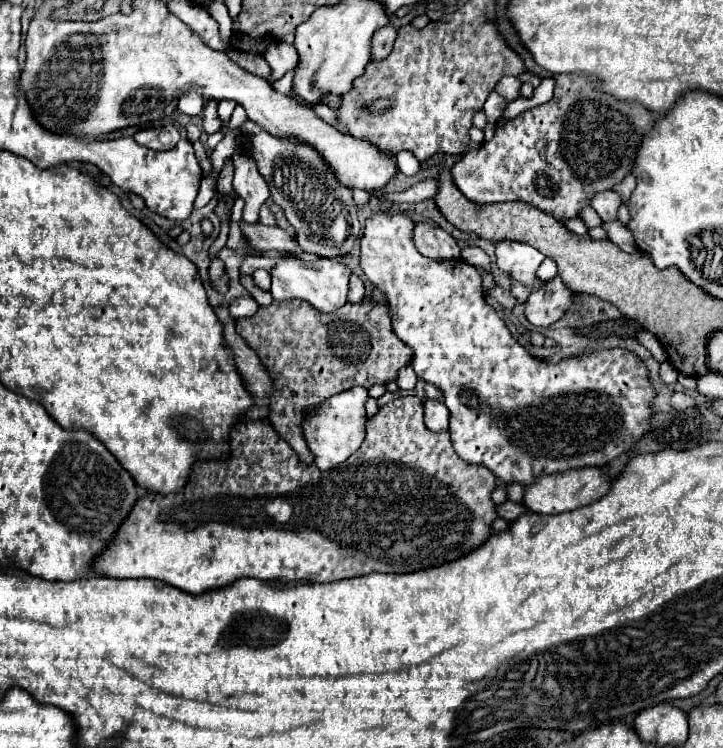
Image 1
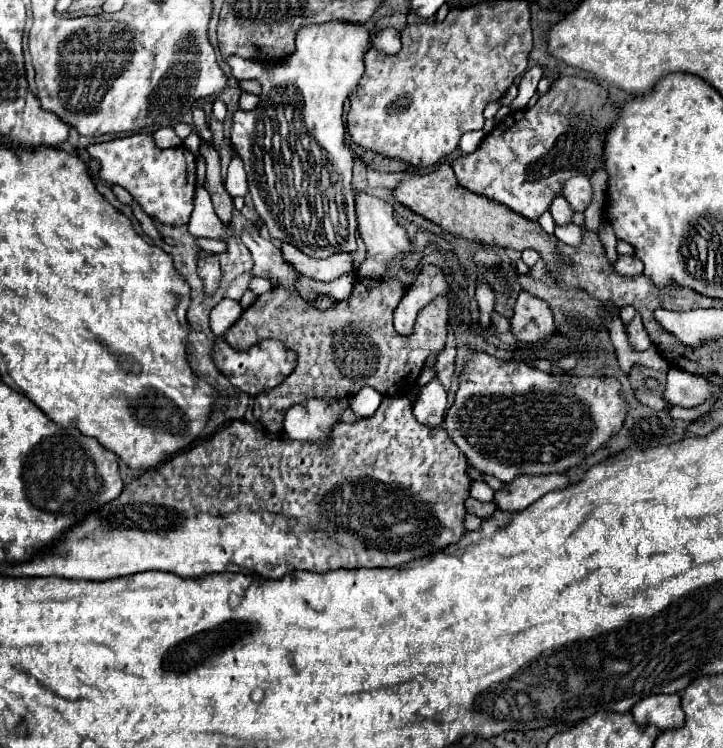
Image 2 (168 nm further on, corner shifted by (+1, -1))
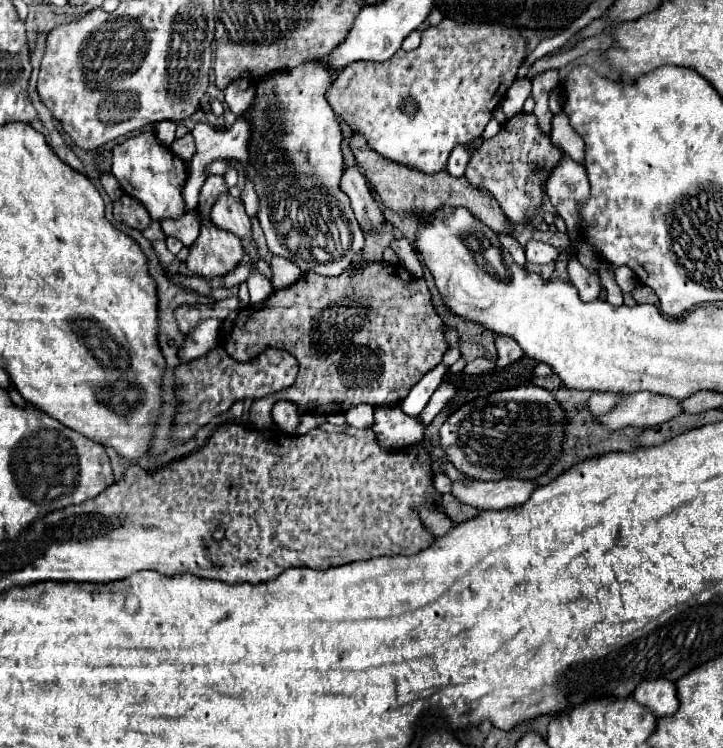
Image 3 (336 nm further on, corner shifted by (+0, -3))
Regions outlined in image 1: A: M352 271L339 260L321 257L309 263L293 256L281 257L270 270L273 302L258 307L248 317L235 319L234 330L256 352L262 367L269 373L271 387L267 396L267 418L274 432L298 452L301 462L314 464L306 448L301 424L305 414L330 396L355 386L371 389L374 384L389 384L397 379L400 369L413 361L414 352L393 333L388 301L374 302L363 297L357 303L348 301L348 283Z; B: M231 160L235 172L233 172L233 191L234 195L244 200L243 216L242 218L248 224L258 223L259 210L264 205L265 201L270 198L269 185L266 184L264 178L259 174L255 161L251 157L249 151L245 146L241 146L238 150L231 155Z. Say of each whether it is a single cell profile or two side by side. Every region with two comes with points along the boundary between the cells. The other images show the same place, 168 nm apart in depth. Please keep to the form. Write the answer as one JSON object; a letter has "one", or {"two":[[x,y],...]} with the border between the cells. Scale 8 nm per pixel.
{"A":{"two":[[273,299],[302,299],[323,313],[334,311],[348,301]]},"B":"one"}

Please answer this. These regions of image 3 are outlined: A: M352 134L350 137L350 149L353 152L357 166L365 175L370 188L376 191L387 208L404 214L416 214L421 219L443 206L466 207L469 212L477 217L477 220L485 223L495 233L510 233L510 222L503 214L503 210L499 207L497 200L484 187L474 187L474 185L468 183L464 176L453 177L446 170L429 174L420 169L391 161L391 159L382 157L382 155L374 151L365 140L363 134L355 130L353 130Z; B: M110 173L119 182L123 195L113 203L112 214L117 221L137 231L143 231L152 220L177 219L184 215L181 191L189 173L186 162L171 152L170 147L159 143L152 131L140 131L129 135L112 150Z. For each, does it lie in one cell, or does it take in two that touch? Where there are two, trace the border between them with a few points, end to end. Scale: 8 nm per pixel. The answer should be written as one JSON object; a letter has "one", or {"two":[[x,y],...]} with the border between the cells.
{"A":"one","B":{"two":[[123,194],[133,196],[146,210],[151,220]]}}

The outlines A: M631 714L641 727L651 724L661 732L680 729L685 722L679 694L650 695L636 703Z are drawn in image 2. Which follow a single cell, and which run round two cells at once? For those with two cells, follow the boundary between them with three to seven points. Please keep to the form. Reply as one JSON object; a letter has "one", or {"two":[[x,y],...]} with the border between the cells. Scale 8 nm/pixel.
{"A":"one"}

